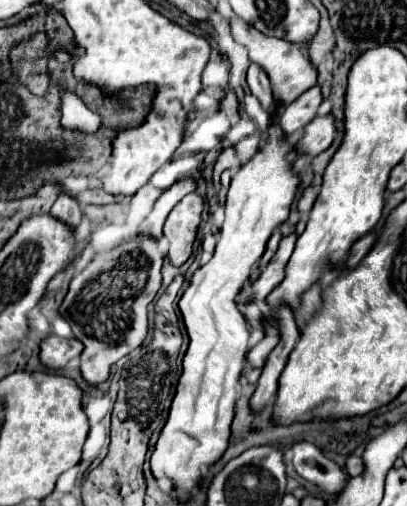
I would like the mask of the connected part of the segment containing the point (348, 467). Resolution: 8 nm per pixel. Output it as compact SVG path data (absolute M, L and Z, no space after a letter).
M349 455L349 457L347 457L347 463L345 463L345 471L349 473L349 477L361 475L361 473L363 473L363 461L361 461L361 457Z

